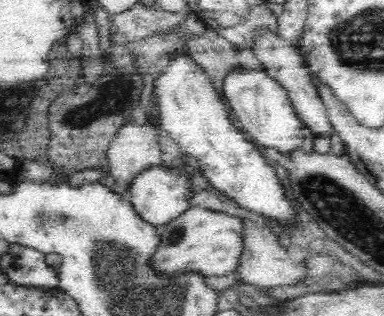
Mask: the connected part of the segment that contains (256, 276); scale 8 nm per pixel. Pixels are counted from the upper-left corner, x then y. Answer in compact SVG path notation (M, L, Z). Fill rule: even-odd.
M244 220L243 255L238 267L237 279L241 283L248 283L256 287L278 287L279 285L296 285L297 283L311 282L307 277L308 266L301 262L294 262L288 256L287 242L282 243L270 228L262 226L252 220Z

